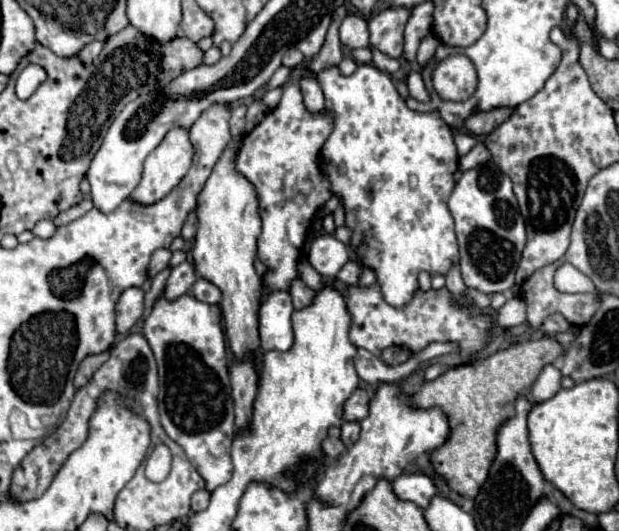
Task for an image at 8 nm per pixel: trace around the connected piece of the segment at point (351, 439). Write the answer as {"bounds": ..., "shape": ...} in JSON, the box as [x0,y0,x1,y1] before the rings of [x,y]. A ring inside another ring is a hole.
{"bounds":[342,422,360,448],"shape":[[[344,422],[342,424],[342,442],[346,448],[350,448],[360,434],[360,424],[358,422]]]}

